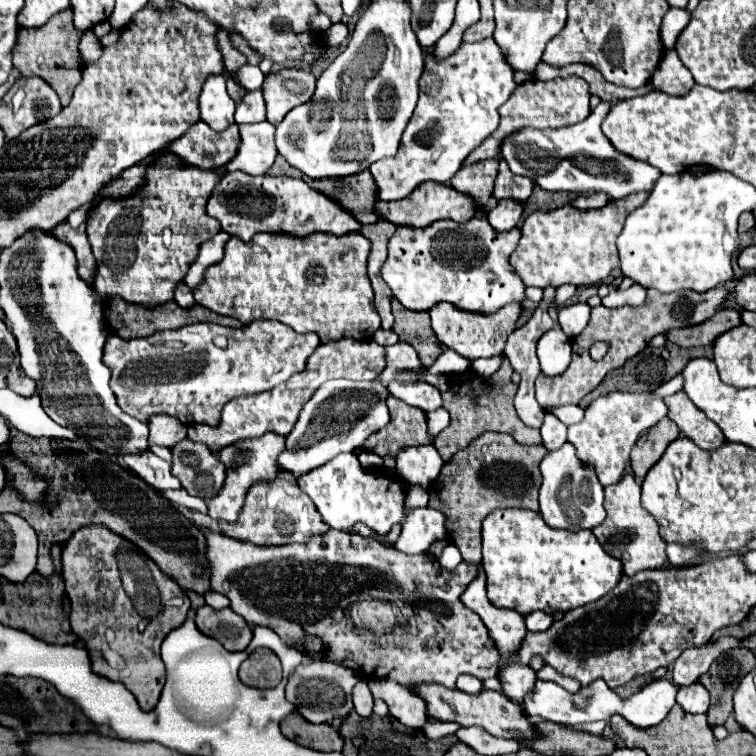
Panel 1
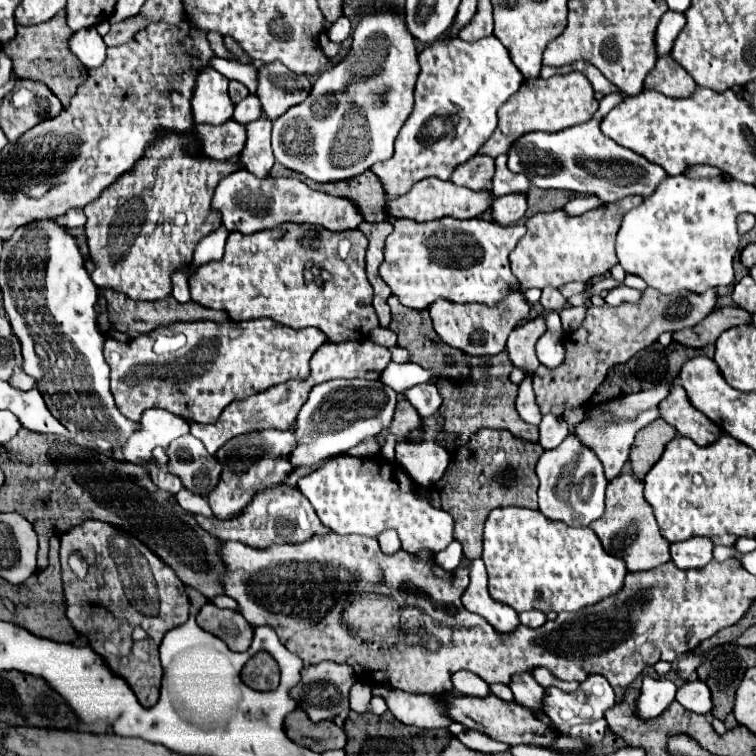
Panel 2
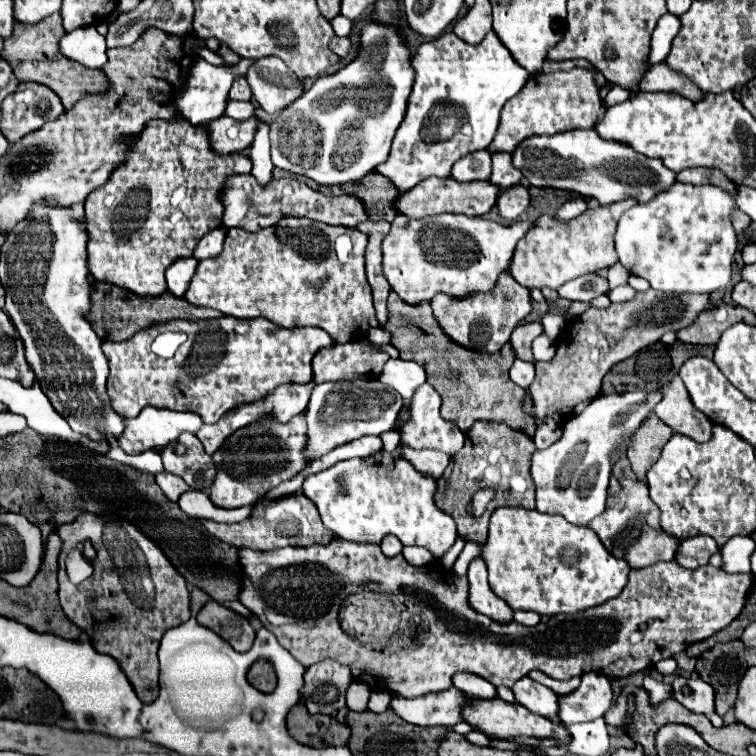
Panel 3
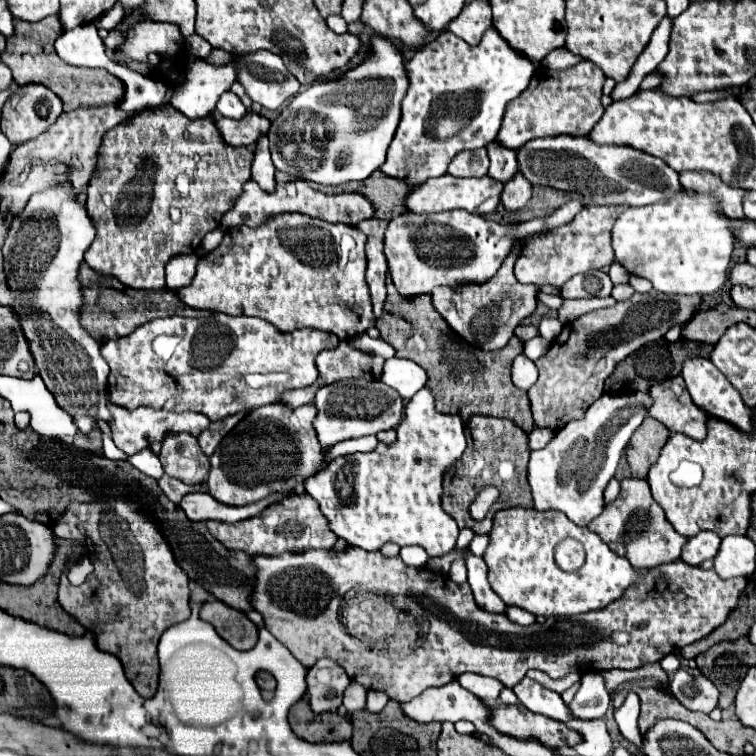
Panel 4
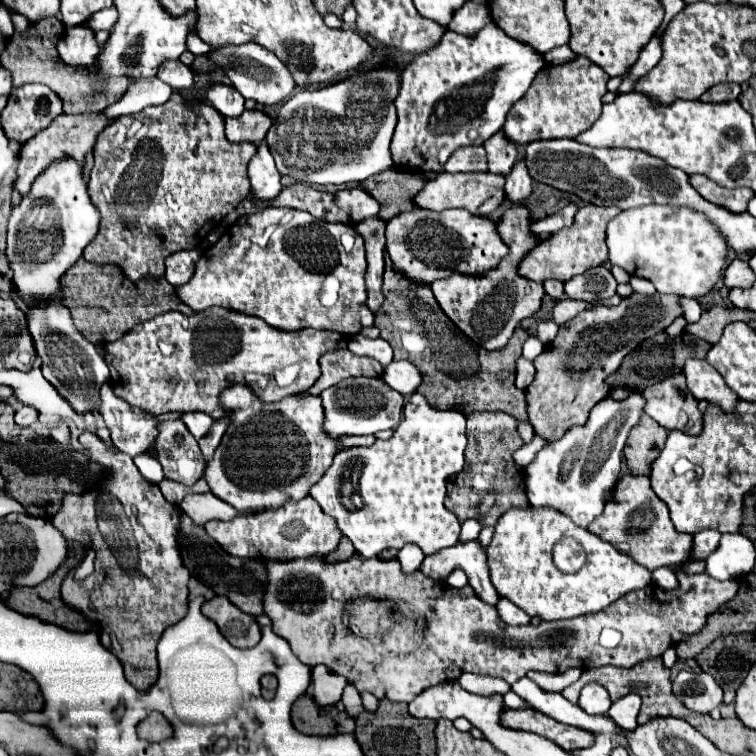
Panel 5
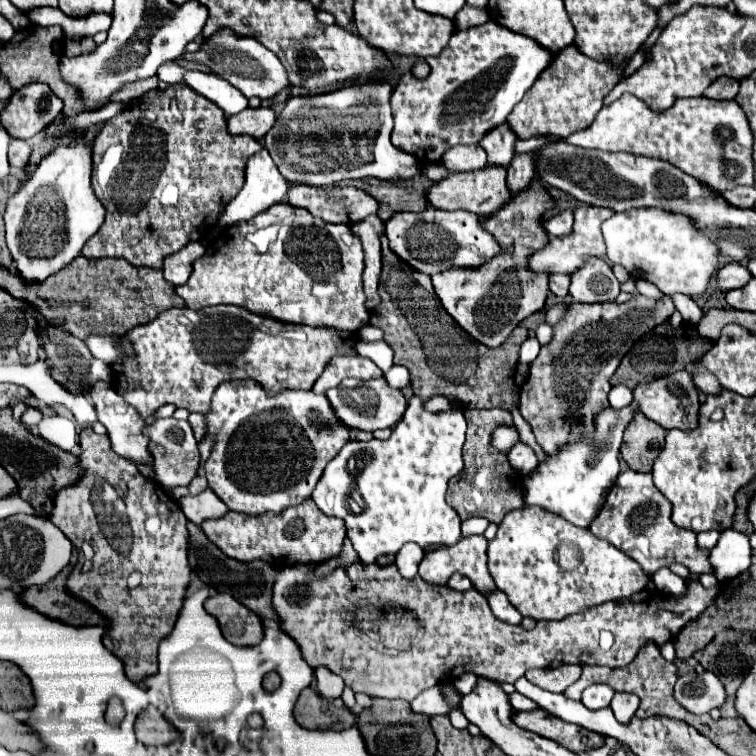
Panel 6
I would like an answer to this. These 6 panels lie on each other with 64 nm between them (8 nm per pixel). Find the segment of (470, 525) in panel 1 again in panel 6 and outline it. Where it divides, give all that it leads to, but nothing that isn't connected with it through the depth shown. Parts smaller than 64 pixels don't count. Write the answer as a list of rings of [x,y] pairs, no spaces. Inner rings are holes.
[[[490,408],[490,410],[464,410],[468,432],[466,432],[466,444],[464,444],[464,470],[452,478],[446,502],[458,512],[460,520],[466,520],[470,516],[484,516],[494,524],[500,524],[502,518],[524,506],[522,498],[522,476],[512,470],[506,458],[506,454],[498,452],[490,446],[490,434],[498,424],[512,422],[512,416],[508,410]]]

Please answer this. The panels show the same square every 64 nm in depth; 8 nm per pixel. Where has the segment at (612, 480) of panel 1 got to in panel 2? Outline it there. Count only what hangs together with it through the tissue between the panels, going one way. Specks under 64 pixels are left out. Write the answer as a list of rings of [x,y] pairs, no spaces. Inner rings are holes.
[[[658,406],[642,412],[636,420],[620,420],[616,424],[610,424],[606,416],[600,416],[598,420],[580,424],[576,434],[588,448],[596,452],[604,464],[606,478],[612,480],[620,474],[622,464],[628,460],[628,450],[634,442],[636,432],[659,417]]]

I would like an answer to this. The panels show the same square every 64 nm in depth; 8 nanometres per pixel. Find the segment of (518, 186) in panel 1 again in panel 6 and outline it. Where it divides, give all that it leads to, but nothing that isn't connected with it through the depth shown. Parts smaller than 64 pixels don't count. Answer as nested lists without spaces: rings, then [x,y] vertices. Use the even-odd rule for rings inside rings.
[[[500,124],[494,128],[494,132],[488,132],[486,138],[482,138],[478,144],[486,150],[488,154],[488,164],[498,164],[498,166],[508,166],[512,156],[514,156],[514,132],[510,130],[510,124]]]

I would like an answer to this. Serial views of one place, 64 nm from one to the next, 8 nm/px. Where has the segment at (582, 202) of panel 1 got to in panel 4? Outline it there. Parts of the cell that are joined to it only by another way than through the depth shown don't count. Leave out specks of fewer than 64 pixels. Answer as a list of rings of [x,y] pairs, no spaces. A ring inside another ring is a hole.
[[[570,200],[560,206],[554,214],[546,218],[534,218],[528,222],[520,222],[516,228],[496,224],[478,214],[470,214],[466,210],[450,210],[438,214],[414,214],[404,212],[390,220],[386,228],[384,254],[388,260],[390,276],[402,296],[418,296],[430,294],[436,286],[456,286],[456,284],[482,284],[490,280],[504,258],[510,254],[514,240],[526,240],[534,232],[558,228],[570,224],[570,220],[582,210],[582,202]]]

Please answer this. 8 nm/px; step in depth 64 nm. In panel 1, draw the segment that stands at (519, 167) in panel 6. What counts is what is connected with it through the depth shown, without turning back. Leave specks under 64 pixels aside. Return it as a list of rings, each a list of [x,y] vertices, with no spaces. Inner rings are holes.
[[[498,200],[498,204],[488,212],[488,222],[498,232],[506,232],[518,226],[522,214],[524,214],[524,204],[518,204],[516,200]]]

